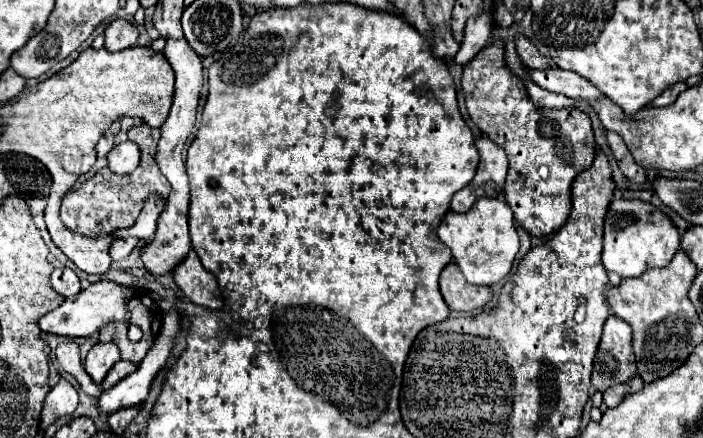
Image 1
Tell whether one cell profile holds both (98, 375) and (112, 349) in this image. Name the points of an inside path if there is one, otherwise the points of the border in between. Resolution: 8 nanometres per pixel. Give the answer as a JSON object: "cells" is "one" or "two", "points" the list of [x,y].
{"cells":"one","points":[[97,371],[101,354]]}

